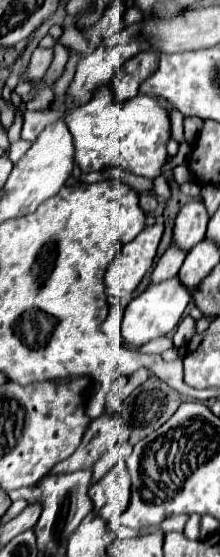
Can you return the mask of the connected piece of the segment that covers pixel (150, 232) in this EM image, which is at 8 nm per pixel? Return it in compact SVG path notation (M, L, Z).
M155 224L147 226L133 242L125 244L125 264L109 264L105 282L117 284L125 292L133 292L155 260L161 236L163 224Z

